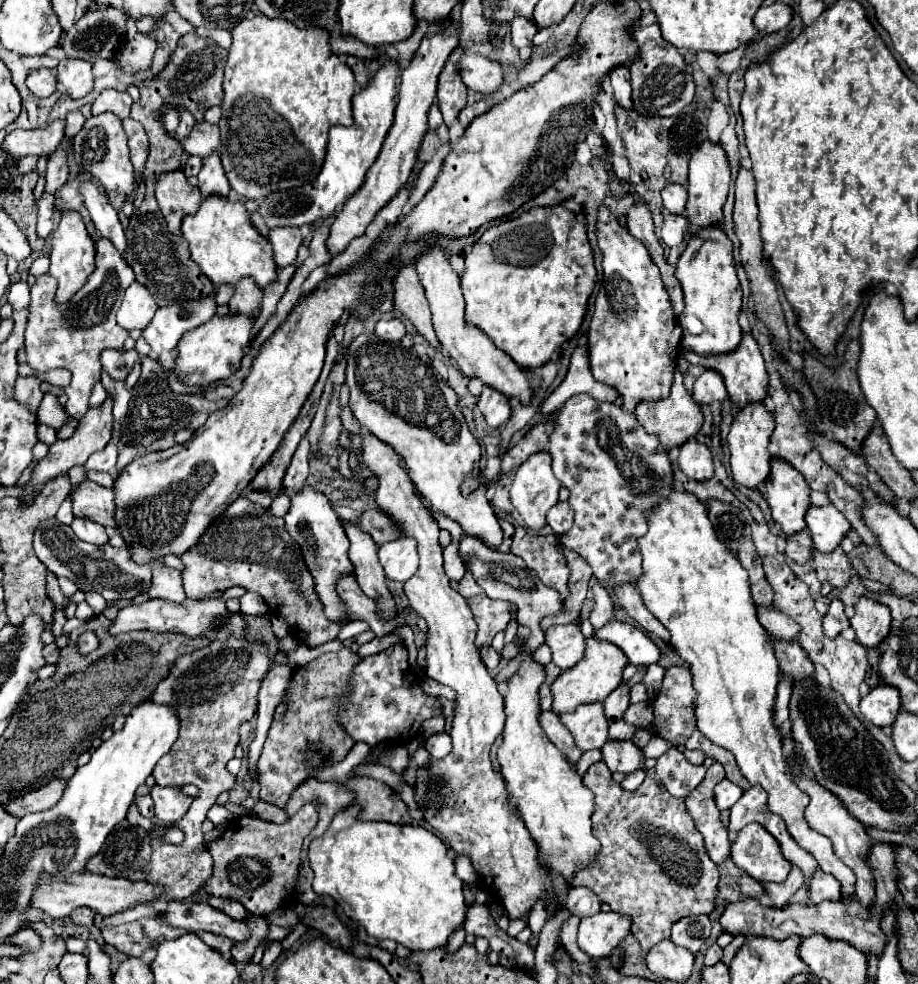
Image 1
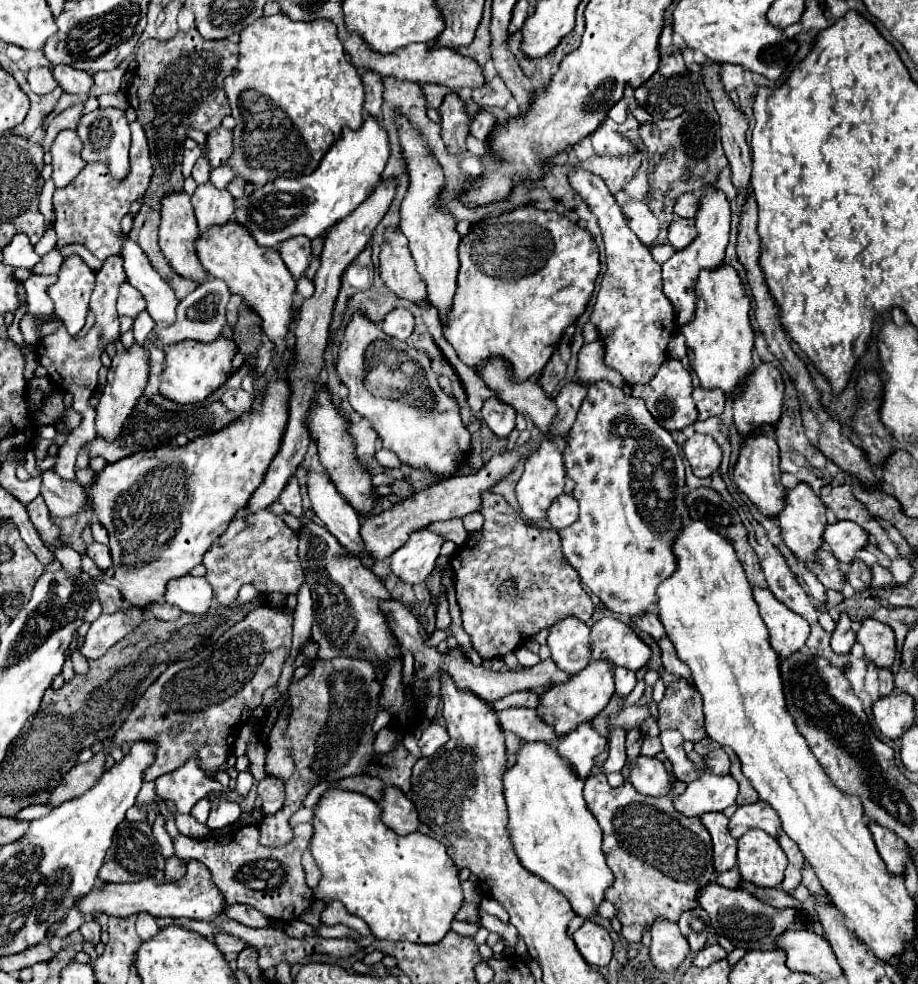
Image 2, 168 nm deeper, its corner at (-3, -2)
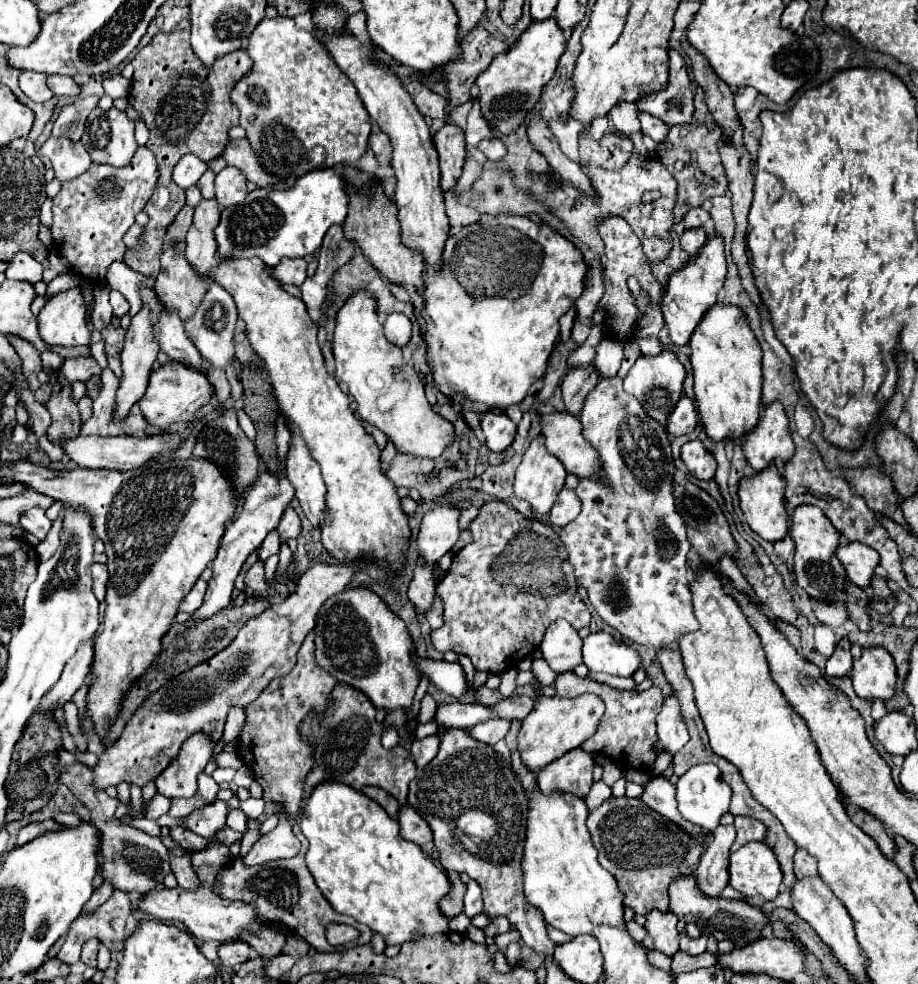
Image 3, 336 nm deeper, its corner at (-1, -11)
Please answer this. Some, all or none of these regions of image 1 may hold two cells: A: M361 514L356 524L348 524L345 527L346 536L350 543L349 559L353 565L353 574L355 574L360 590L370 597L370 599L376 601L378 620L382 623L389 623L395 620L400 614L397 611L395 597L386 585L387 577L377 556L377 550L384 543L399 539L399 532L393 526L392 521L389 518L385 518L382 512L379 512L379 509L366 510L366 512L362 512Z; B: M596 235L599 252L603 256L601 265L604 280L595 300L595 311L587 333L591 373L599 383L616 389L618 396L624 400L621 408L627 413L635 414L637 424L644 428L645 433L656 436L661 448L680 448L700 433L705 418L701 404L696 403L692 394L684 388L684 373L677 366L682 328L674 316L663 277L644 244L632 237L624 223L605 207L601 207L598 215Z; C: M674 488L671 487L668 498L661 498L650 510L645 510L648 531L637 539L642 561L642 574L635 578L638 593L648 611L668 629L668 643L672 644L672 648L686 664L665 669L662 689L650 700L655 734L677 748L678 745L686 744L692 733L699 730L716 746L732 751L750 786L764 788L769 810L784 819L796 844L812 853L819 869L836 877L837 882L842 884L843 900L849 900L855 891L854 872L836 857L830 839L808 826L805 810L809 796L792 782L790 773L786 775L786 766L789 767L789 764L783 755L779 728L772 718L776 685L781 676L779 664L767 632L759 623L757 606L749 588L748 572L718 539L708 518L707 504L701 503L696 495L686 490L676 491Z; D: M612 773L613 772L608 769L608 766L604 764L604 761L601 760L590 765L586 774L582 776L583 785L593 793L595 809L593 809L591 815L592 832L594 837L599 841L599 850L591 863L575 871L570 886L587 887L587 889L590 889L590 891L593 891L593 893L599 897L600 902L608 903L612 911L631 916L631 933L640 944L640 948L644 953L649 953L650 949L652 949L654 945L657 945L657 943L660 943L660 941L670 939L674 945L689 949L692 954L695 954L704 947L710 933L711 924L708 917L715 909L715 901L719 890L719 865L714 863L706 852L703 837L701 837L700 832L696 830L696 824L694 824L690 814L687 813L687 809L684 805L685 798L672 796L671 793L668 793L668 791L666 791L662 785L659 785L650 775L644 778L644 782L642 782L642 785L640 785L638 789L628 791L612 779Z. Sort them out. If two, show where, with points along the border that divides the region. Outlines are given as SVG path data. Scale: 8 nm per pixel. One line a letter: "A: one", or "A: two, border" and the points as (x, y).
A: two, border (356, 523), (367, 534), (378, 546)
B: two, border (677, 367), (674, 370), (669, 394), (656, 401), (643, 400), (635, 408), (635, 413)
C: two, border (686, 665), (691, 671), (692, 688), (695, 691), (694, 711), (697, 729)
D: two, border (708, 916), (706, 914), (683, 916), (671, 927), (670, 938)

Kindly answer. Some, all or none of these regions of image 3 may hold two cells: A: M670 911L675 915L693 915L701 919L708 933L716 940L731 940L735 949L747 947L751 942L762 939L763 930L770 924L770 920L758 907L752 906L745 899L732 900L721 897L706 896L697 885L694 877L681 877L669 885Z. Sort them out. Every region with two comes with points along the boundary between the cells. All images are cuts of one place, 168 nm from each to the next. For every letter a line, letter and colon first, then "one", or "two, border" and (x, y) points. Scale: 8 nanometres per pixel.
A: one

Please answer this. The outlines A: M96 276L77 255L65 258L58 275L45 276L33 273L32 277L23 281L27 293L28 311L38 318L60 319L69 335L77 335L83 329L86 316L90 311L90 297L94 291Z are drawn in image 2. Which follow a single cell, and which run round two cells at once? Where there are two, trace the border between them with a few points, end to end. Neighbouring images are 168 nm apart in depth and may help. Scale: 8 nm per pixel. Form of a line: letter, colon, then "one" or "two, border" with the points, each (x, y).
A: two, border (58, 275), (56, 281), (47, 289), (52, 304), (51, 315), (53, 317)

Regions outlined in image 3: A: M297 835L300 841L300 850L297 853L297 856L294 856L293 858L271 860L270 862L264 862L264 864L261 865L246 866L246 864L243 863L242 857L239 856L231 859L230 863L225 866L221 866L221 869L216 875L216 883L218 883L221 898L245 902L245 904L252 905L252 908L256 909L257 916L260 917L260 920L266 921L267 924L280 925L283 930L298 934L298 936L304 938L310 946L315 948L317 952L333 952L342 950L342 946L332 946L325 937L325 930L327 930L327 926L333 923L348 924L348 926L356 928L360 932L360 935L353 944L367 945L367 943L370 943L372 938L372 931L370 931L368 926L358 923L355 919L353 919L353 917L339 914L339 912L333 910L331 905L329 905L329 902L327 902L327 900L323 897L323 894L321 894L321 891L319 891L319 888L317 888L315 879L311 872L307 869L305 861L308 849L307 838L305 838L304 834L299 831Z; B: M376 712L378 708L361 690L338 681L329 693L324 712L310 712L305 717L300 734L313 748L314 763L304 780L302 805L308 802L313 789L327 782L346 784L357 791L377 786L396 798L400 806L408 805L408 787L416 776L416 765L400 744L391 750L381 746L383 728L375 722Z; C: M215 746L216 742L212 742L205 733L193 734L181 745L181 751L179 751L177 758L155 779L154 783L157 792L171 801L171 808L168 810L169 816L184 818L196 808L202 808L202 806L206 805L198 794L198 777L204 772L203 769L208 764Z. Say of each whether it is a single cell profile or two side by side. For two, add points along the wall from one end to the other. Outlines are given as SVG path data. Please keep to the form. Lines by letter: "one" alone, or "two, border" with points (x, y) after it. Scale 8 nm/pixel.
A: one
B: one
C: two, border (197, 793), (186, 798), (170, 800)

